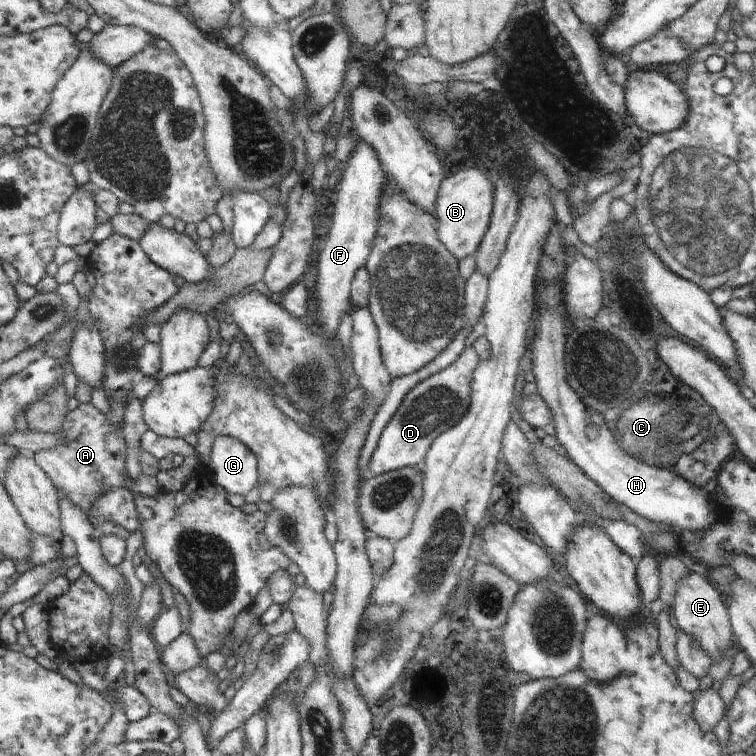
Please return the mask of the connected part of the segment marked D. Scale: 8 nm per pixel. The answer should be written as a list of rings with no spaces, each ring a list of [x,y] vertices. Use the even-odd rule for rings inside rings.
[[[472,346],[466,347],[453,363],[419,382],[405,394],[381,432],[378,445],[370,458],[376,475],[414,467],[422,462],[433,440],[460,422],[471,403],[471,380],[479,359]]]

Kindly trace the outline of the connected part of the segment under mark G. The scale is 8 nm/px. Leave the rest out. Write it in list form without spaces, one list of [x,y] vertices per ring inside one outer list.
[[[217,437],[207,458],[212,479],[230,494],[245,496],[259,482],[256,455],[236,437]]]

